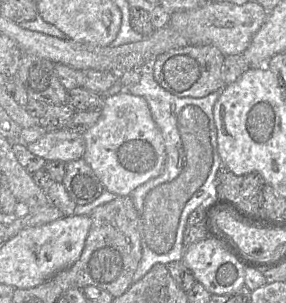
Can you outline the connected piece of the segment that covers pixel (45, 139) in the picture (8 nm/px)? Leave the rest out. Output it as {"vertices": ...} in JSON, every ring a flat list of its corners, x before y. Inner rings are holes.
{"vertices":[[69,129,45,131,42,137,26,146,31,153,46,161,65,163,82,158,86,147,83,133]]}

